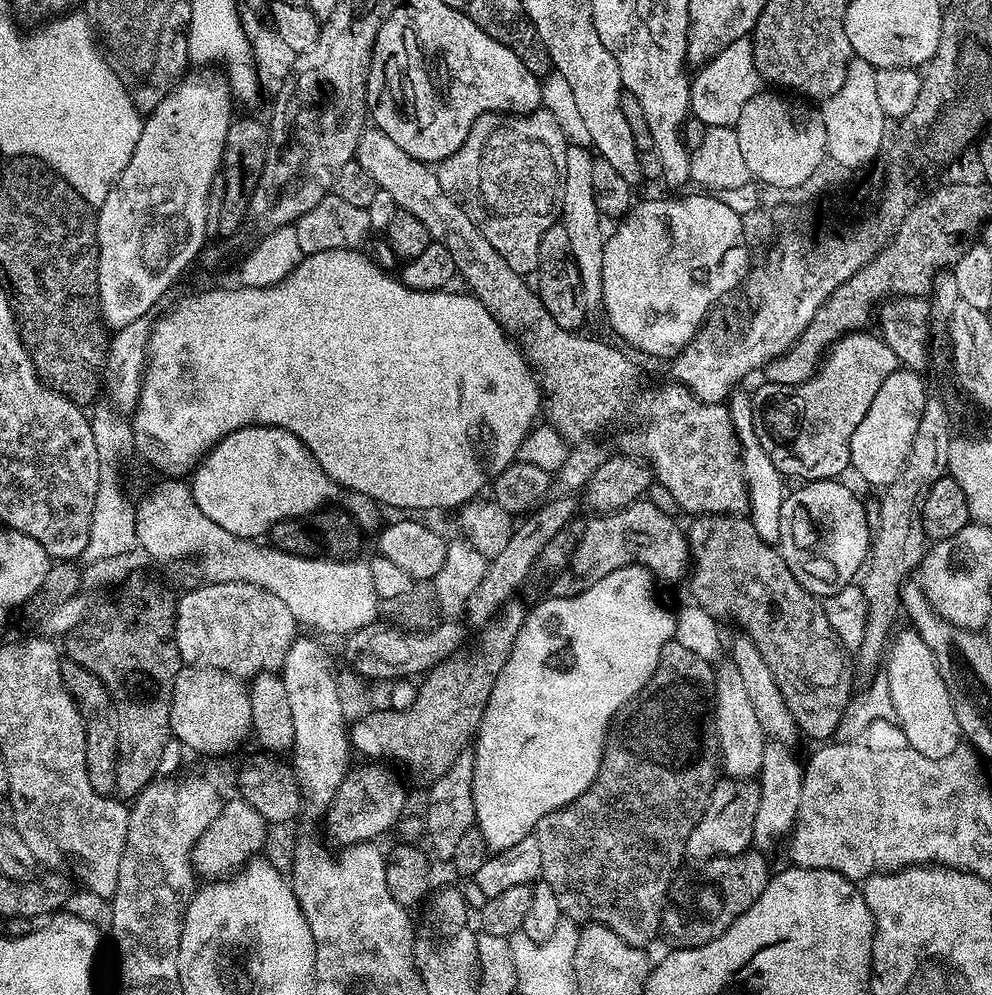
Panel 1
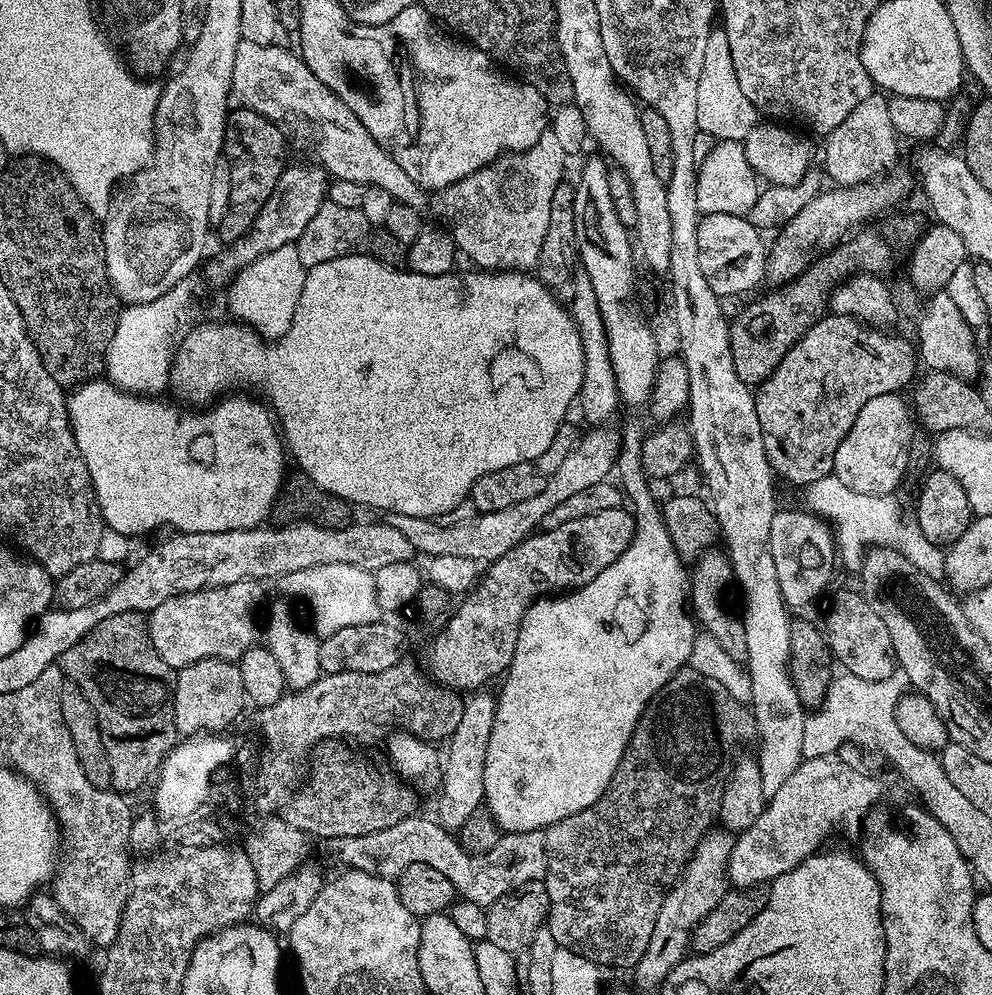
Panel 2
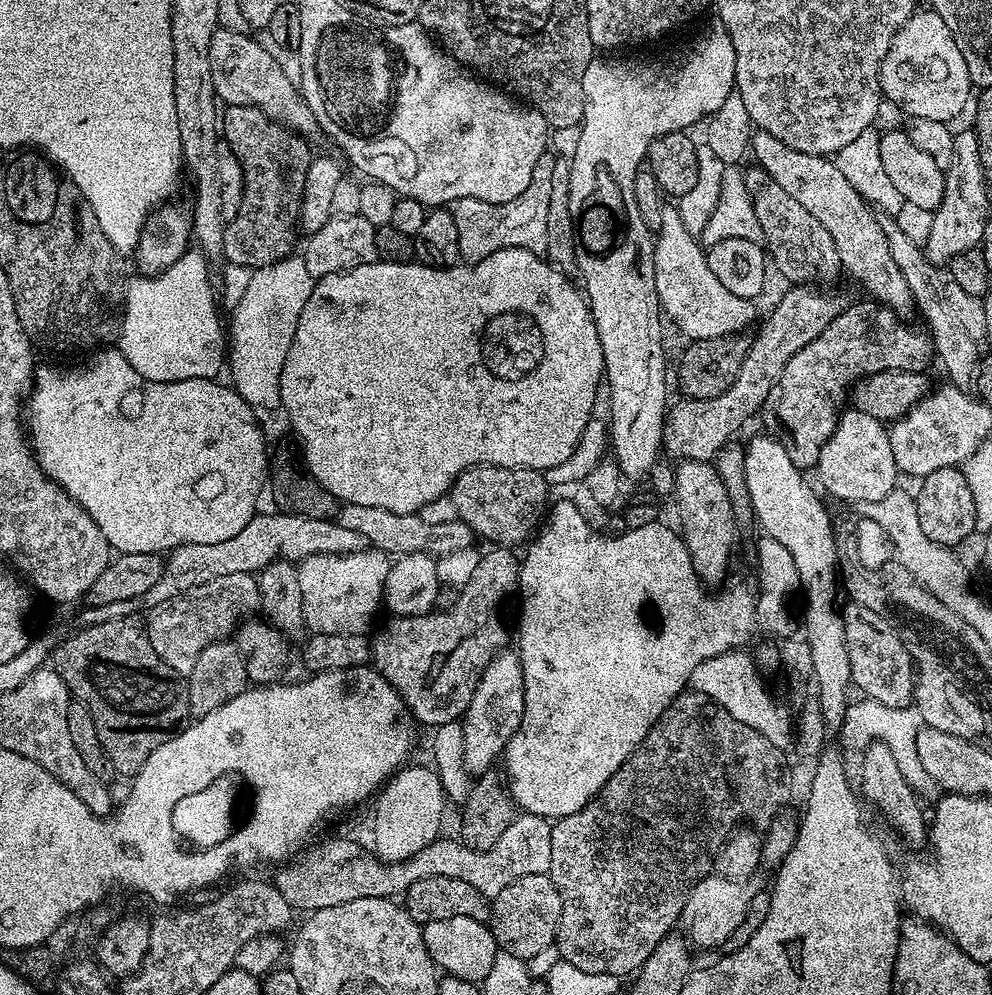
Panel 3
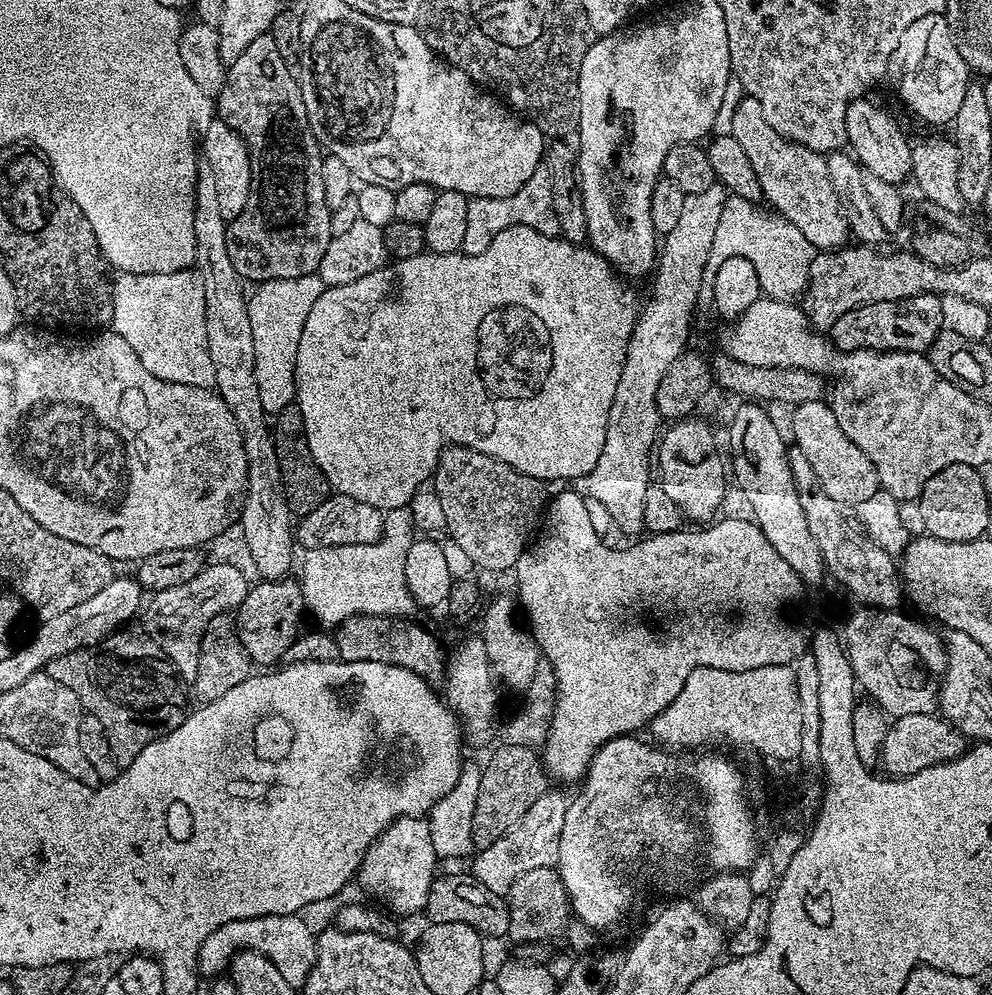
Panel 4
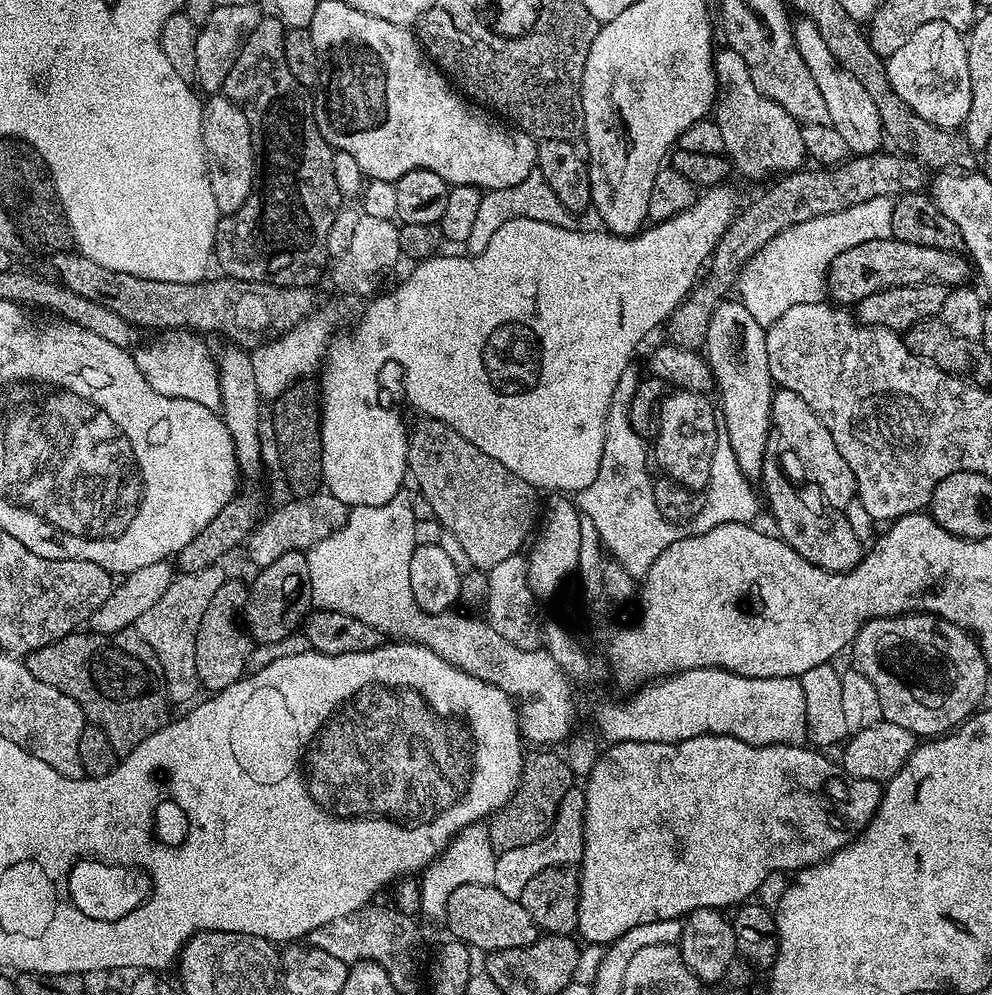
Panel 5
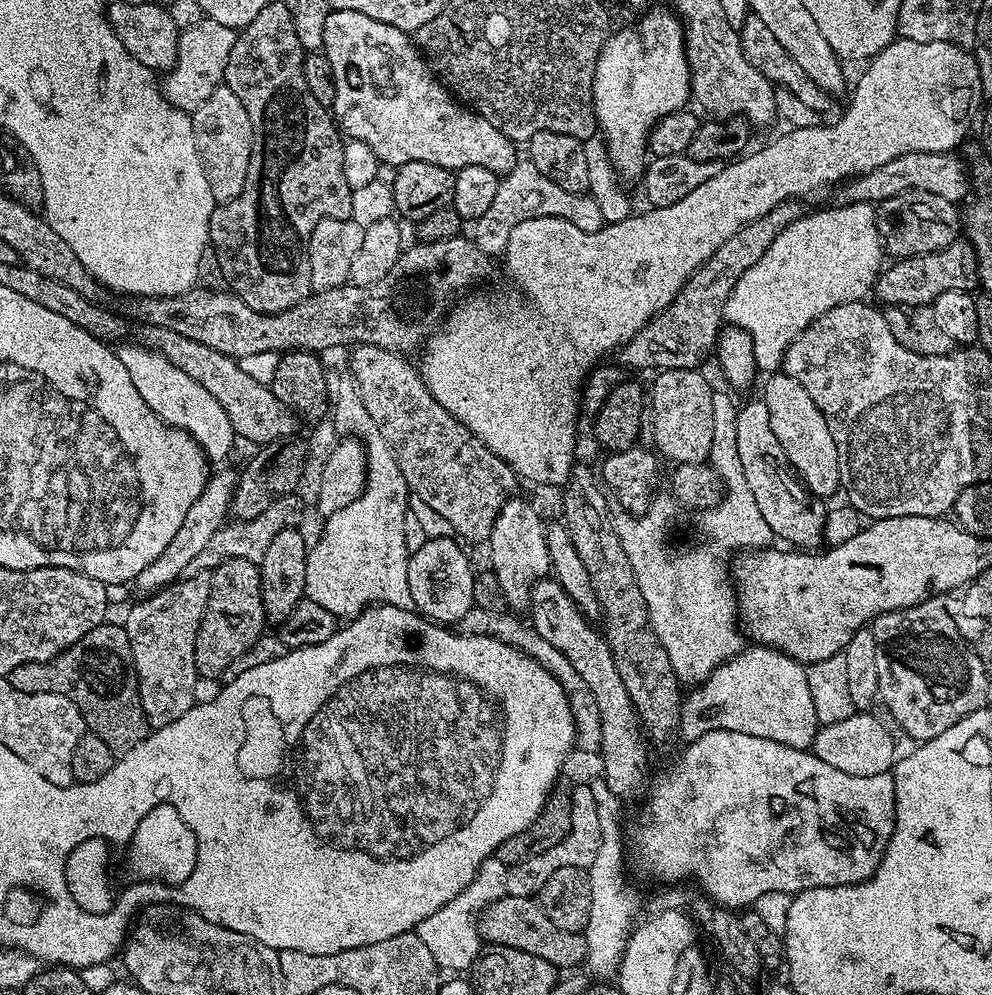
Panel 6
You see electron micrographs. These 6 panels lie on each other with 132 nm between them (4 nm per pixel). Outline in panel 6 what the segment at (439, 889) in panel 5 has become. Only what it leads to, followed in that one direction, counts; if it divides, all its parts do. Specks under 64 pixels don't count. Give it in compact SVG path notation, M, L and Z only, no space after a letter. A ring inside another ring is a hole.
M494 854L489 856L486 862L482 862L478 874L474 874L470 886L466 886L466 890L462 890L462 894L450 898L450 902L446 902L446 906L434 910L434 914L430 914L422 923L416 925L414 931L418 934L418 938L422 938L422 942L430 950L430 954L434 954L434 962L442 970L448 971L449 968L452 971L449 973L464 974L475 964L482 948L476 921L486 906L490 906L498 898L505 896L508 870L509 865L503 864Z

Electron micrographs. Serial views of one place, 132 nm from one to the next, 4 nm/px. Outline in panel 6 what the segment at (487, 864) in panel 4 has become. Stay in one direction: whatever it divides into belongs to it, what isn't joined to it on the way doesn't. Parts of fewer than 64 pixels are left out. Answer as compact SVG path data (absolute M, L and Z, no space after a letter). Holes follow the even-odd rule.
M581 782L577 788L571 789L571 794L570 834L566 834L566 838L562 838L558 846L550 846L550 850L542 850L542 854L534 854L526 858L526 862L511 865L506 874L507 895L535 897L542 890L542 886L546 886L554 870L562 870L562 866L588 869L597 857L598 846L602 843L602 831L598 823L597 803L594 802L593 791L588 788L587 783Z

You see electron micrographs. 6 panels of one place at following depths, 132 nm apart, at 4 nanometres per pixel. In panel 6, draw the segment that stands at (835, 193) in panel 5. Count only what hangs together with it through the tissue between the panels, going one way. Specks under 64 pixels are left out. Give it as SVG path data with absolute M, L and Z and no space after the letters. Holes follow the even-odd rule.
M907 152L898 158L890 158L884 166L878 166L860 176L845 180L842 185L846 204L872 204L886 198L894 198L903 192L938 194L946 202L959 205L960 199L970 192L970 168L963 155L950 152ZM787 200L779 204L774 210L770 210L768 216L758 218L738 234L726 238L722 246L712 257L694 273L682 286L682 290L657 316L653 316L634 338L630 338L627 344L619 349L619 363L625 369L631 368L694 368L699 369L704 359L713 355L716 342L720 339L722 325L725 323L724 307L742 274L770 250L770 242L786 226L805 215L805 205L798 200Z

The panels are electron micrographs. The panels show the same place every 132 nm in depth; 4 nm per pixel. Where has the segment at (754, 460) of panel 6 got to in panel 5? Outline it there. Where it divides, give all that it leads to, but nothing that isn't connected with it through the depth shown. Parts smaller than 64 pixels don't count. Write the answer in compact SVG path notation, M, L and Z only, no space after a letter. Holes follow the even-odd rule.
M769 450L764 454L760 480L764 484L762 496L766 501L767 511L769 508L776 519L775 531L781 540L786 541L798 554L802 554L806 562L827 572L848 572L860 561L862 541L854 534L845 513L819 498L808 501L806 497L799 496L795 486L784 477L784 472L776 461L775 451Z

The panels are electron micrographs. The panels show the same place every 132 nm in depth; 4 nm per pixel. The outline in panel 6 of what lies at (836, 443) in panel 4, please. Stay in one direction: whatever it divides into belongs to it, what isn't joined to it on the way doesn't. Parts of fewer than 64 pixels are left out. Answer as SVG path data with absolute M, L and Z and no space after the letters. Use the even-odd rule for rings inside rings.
M780 370L765 380L768 381L764 384L762 398L770 413L770 430L774 430L784 451L783 459L813 497L824 498L820 496L832 496L836 491L839 493L842 485L838 446L834 442L834 434L830 434L830 426L826 426L822 410L814 406L814 398L810 398L806 386L802 386L798 378L790 378Z

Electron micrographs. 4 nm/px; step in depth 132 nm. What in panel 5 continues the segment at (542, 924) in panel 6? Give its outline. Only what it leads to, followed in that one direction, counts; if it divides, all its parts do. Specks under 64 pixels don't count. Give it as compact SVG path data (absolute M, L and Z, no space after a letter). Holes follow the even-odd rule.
M471 884L458 886L454 894L450 894L443 919L448 920L448 928L457 941L472 950L481 948L484 954L498 950L510 950L518 946L530 946L539 940L542 932L536 927L534 918L526 914L519 900L506 898L502 890L492 884Z

